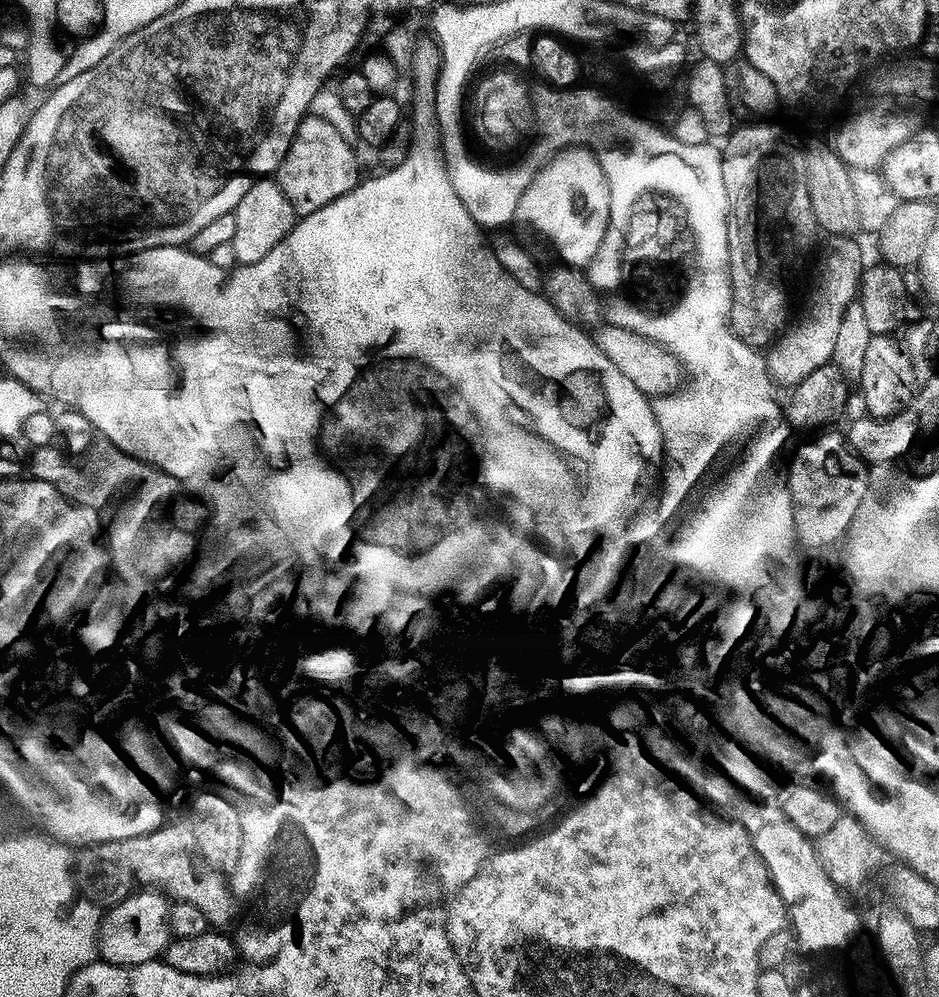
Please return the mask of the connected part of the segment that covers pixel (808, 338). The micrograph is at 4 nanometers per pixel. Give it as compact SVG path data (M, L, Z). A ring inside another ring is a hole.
M840 238L835 241L832 253L824 260L824 269L820 272L820 281L812 292L812 301L800 321L793 323L790 330L776 341L767 353L768 374L777 385L801 384L814 370L832 363L834 346L838 342L838 333L842 326L842 318L846 318L846 310L857 303L860 281L864 279L866 263L864 252L852 238Z

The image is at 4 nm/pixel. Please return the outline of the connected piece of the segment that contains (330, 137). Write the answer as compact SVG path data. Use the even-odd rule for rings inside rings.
M312 114L300 123L294 142L280 164L278 183L282 194L290 198L290 206L294 206L297 217L313 216L362 183L360 160L348 145L347 138L330 121Z

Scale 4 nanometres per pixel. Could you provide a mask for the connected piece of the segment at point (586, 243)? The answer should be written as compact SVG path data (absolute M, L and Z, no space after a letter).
M573 146L557 152L552 159L543 165L544 168L535 173L532 183L520 193L520 205L516 211L519 223L529 224L544 240L552 243L554 251L560 255L559 263L579 270L595 265L597 256L602 250L602 242L612 225L613 214L610 210L610 182L600 164L599 155L584 146Z

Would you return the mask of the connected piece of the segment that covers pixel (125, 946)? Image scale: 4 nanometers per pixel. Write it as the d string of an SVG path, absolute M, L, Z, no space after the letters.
M137 890L127 896L117 908L109 908L100 922L99 959L114 966L155 964L165 955L174 939L172 929L173 905L163 892Z

